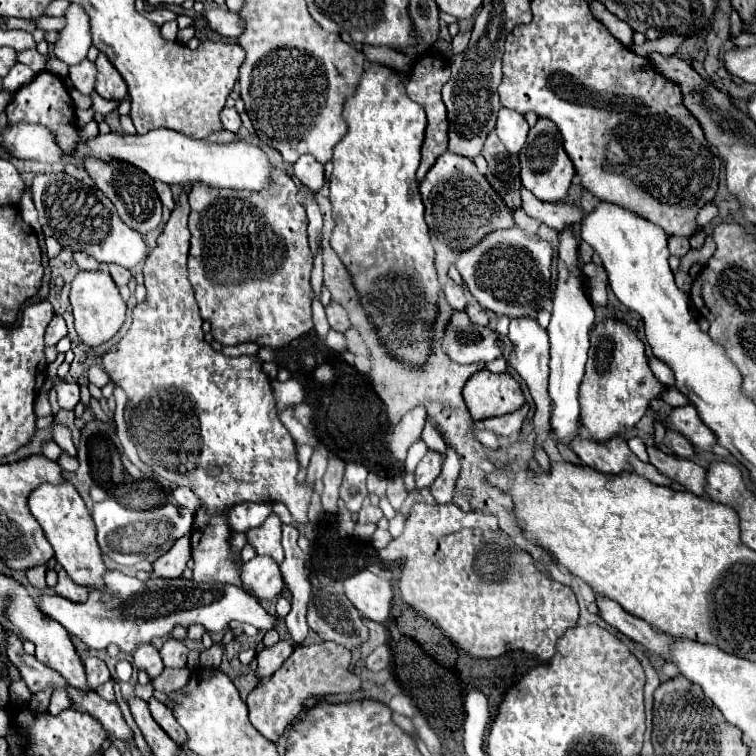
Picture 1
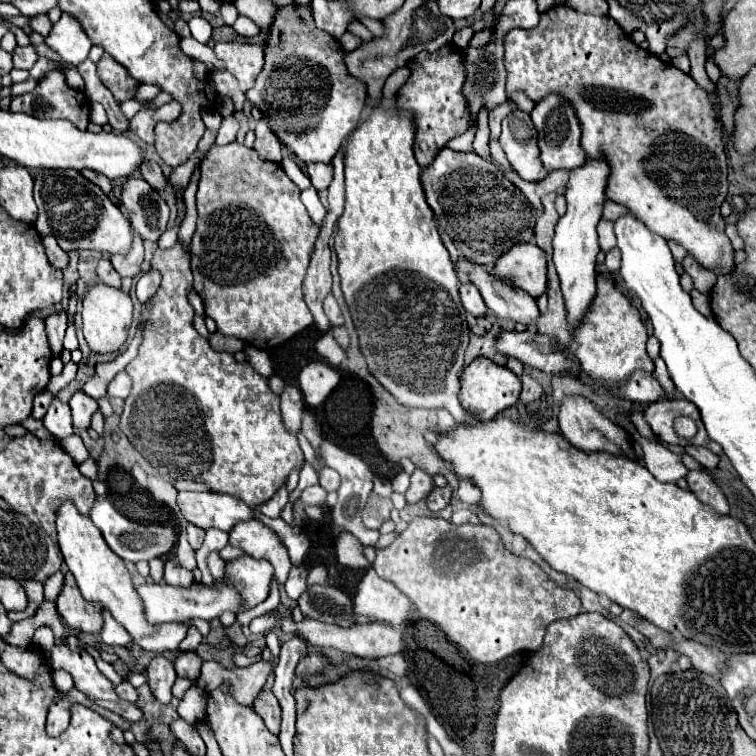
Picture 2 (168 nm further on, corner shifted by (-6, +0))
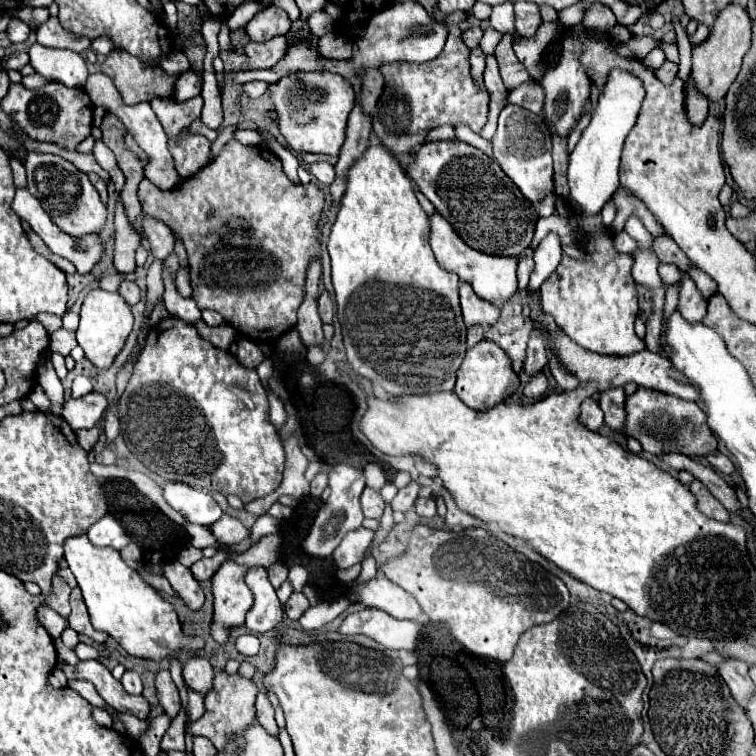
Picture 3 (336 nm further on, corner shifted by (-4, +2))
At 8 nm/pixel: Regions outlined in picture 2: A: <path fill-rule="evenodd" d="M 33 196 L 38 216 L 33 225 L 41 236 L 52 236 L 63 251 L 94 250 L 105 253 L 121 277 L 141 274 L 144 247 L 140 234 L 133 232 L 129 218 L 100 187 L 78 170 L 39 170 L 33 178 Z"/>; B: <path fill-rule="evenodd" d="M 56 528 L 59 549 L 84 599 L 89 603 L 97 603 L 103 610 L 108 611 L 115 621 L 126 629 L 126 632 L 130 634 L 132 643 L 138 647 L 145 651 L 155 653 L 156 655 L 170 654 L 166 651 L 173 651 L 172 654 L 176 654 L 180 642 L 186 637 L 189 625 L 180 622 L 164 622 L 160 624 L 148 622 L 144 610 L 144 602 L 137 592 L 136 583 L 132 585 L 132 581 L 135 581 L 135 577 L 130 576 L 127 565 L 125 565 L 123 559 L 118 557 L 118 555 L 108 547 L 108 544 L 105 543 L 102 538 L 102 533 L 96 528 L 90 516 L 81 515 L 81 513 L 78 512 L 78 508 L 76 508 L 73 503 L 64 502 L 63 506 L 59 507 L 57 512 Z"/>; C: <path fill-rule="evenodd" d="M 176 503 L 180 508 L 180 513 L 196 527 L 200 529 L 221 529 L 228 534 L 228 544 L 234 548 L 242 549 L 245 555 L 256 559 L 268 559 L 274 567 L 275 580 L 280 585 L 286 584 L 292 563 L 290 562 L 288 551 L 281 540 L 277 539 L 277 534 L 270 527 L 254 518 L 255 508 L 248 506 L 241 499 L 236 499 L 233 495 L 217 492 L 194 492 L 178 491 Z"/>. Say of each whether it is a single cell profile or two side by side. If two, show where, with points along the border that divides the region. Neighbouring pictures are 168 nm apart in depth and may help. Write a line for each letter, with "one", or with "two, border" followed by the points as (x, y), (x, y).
A: two, border (133, 232), (131, 243), (126, 252), (114, 252), (106, 255)
B: one
C: two, border (253, 518), (237, 522), (229, 532)

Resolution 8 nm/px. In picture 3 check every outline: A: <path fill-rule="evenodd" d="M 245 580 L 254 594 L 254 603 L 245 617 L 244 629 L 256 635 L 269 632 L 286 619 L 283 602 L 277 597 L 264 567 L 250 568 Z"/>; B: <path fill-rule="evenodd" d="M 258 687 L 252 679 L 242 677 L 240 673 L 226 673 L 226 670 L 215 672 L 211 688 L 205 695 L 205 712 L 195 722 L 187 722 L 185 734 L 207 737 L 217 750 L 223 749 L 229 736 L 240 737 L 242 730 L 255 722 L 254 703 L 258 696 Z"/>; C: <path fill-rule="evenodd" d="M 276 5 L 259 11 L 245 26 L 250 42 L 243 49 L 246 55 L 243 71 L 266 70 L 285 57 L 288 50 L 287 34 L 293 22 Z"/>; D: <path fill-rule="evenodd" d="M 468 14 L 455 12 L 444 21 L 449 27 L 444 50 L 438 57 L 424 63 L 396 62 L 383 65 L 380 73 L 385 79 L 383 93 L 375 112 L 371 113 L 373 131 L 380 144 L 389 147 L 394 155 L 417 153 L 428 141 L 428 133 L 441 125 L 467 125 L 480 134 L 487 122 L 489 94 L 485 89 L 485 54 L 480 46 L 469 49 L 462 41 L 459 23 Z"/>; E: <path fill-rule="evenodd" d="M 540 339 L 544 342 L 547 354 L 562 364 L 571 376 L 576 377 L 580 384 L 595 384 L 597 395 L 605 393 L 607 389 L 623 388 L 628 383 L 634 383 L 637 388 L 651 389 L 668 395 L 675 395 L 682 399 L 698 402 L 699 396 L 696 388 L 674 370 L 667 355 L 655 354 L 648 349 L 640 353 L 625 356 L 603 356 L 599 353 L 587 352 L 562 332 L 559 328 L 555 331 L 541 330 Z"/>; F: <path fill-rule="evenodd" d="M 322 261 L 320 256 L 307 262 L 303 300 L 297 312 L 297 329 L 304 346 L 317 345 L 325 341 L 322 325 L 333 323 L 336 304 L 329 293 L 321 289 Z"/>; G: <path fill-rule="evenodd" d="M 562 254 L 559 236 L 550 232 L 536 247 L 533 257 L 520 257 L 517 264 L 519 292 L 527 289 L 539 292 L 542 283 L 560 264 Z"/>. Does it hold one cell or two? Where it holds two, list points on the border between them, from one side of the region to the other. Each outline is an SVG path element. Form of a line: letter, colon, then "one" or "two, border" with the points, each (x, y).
A: one
B: one
C: two, border (286, 36), (275, 35), (268, 40), (251, 41)
D: two, border (471, 49), (468, 54), (468, 63), (472, 82), (476, 87), (484, 88)
E: one
F: two, border (320, 288), (317, 298), (317, 310), (318, 316), (323, 322)
G: two, border (533, 257), (534, 267), (529, 276), (527, 288)

